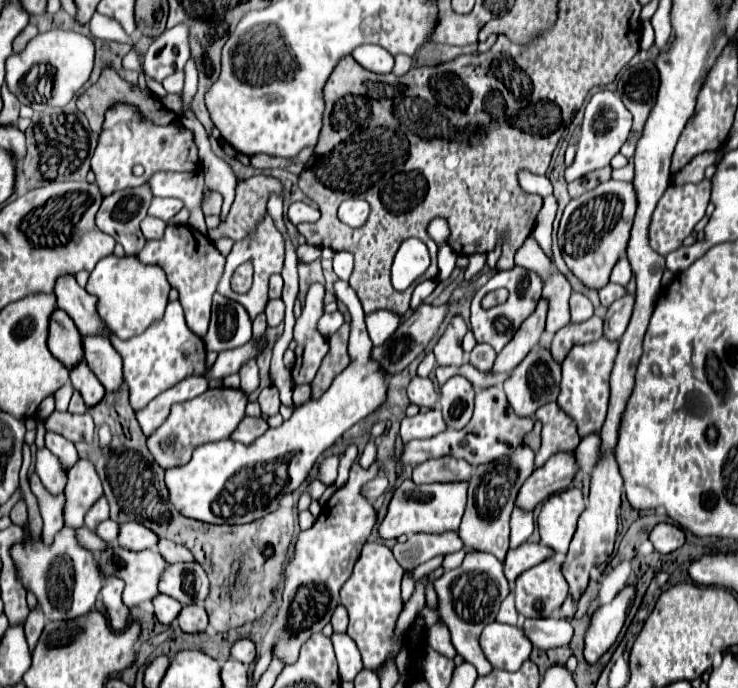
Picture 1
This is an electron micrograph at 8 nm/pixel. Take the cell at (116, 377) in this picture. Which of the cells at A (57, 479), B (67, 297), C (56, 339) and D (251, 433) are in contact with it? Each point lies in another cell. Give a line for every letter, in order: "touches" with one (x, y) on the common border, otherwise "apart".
A: apart
B: touches (96, 335)
C: touches (82, 349)
D: apart

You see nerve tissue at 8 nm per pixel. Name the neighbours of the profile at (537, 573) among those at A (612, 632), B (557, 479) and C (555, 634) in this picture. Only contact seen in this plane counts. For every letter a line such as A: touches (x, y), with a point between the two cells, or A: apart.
A: apart
B: apart
C: touches (539, 617)

